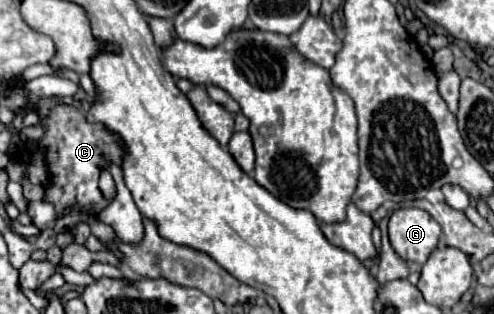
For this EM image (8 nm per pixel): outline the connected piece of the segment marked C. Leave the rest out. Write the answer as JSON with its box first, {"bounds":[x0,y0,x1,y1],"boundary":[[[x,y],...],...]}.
{"bounds":[33,97,127,217],"boundary":[[[43,97],[43,101],[35,103],[33,109],[41,121],[39,125],[45,129],[43,139],[37,141],[35,149],[43,159],[47,173],[51,175],[45,183],[43,201],[51,203],[57,211],[57,217],[63,217],[77,209],[79,213],[87,213],[91,217],[99,217],[99,213],[111,205],[111,199],[103,197],[99,189],[99,175],[103,169],[109,169],[111,163],[123,165],[123,157],[127,155],[125,145],[117,133],[111,133],[105,125],[95,125],[85,119],[77,107],[63,103],[61,97]]]}

